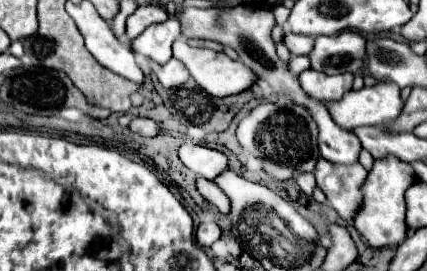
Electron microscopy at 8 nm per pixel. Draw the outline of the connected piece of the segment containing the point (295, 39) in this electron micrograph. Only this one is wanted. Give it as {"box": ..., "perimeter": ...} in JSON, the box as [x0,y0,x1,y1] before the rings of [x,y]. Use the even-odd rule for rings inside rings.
{"box":[283,31,313,55],"perimeter":[[[285,31],[283,45],[289,49],[291,55],[309,55],[309,51],[313,49],[313,37]]]}

